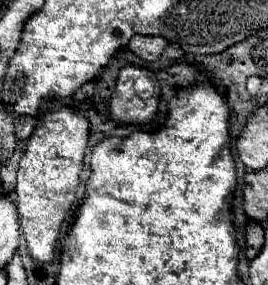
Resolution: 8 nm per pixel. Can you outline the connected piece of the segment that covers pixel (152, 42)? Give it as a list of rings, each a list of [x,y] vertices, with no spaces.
[[[134,36],[134,38],[130,40],[128,48],[130,48],[136,56],[140,56],[142,60],[146,60],[146,62],[156,62],[156,60],[162,56],[166,44],[168,44],[168,40],[164,40],[162,36]]]

